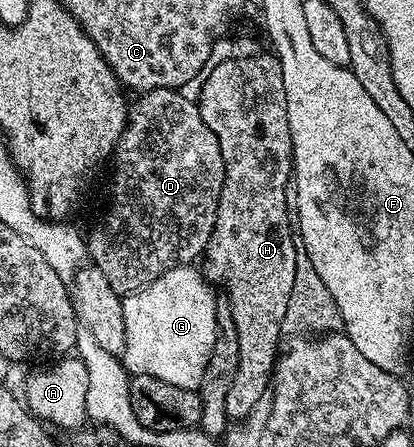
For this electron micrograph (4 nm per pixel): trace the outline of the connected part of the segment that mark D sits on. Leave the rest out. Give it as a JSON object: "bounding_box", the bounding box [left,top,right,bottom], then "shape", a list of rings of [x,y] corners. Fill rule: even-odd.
{"bounding_box":[86,89,224,297],"shape":[[[154,89],[143,92],[137,99],[140,100],[129,106],[128,119],[124,122],[124,131],[120,135],[115,152],[110,159],[110,164],[112,163],[112,188],[108,191],[108,208],[105,209],[100,223],[94,224],[92,232],[87,232],[86,235],[91,262],[102,269],[106,281],[110,281],[110,289],[114,289],[114,293],[118,293],[121,297],[141,291],[143,287],[153,283],[156,278],[168,270],[191,264],[194,261],[191,259],[199,260],[203,256],[216,224],[218,201],[224,184],[224,162],[222,161],[222,149],[218,149],[218,137],[214,137],[214,133],[210,133],[210,125],[206,125],[206,121],[202,121],[199,106],[185,99],[183,90]]]}

